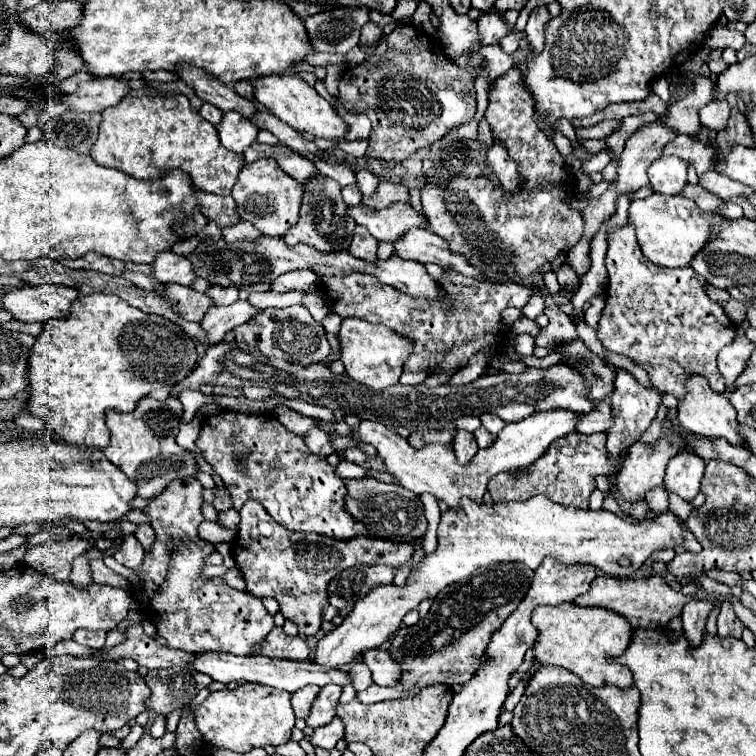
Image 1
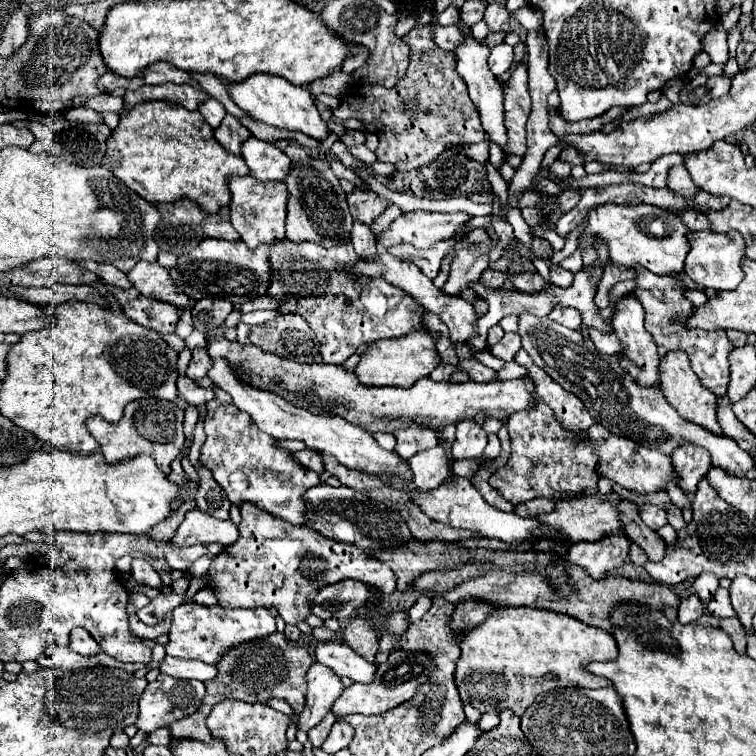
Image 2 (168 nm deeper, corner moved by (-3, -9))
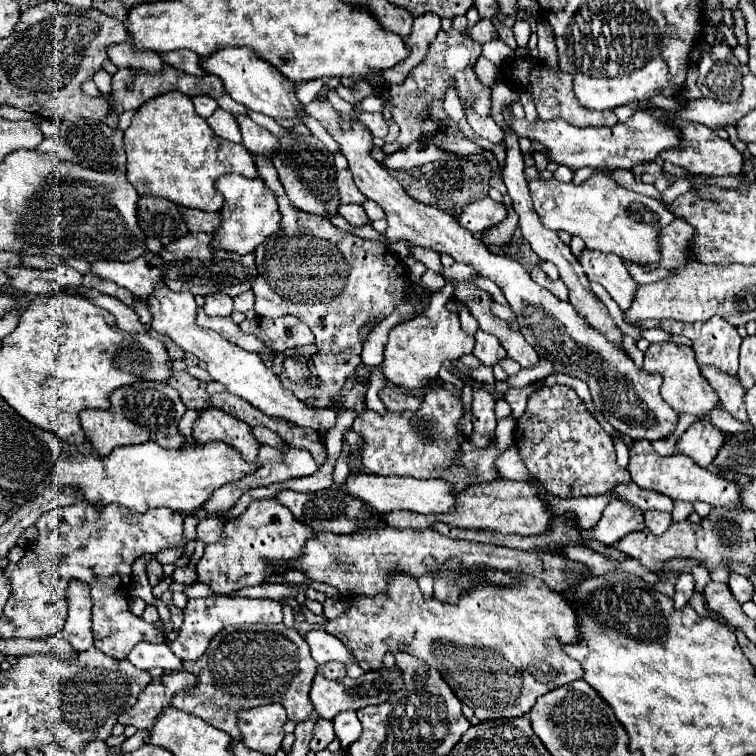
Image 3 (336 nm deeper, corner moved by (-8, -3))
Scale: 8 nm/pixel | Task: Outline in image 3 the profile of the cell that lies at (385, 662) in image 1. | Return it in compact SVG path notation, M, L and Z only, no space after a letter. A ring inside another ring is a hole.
M322 628L308 630L304 640L310 646L312 658L320 666L326 664L326 662L332 662L332 660L338 660L338 662L344 662L344 664L352 664L352 654L348 654L348 648L336 636L324 632Z

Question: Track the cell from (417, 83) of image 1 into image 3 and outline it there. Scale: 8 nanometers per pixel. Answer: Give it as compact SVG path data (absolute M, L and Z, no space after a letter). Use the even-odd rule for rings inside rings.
M470 8L466 12L466 18L468 18L468 26L464 30L454 30L452 28L450 32L444 32L444 30L438 32L438 36L436 36L434 44L430 46L426 58L408 74L404 84L386 88L386 94L392 98L392 104L390 104L392 118L400 126L398 142L402 144L402 148L406 148L408 144L412 144L412 142L416 142L420 138L426 138L426 136L438 132L442 122L448 118L448 114L442 108L442 100L444 100L444 94L446 94L452 80L458 84L460 100L468 102L480 116L488 116L490 88L482 86L478 76L472 70L472 64L480 56L480 46L482 44L472 40L470 34L468 34L470 28L480 20L478 10Z

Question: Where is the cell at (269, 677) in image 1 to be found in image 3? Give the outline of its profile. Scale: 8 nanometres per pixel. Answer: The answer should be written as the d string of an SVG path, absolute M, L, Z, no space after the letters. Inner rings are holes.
M166 642L162 644L136 644L130 654L128 660L140 668L140 670L150 670L150 668L164 668L164 670L180 670L182 660L174 656L174 652L170 650L170 646Z

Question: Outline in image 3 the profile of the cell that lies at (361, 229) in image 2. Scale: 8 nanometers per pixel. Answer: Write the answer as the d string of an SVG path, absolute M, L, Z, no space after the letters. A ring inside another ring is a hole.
M340 204L340 216L344 216L352 226L364 226L368 224L368 216L362 206L358 204Z

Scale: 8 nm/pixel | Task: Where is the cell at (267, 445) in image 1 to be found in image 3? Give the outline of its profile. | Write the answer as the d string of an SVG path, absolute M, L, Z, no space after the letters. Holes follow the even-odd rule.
M208 408L200 412L192 426L192 436L202 438L202 442L222 440L240 450L246 462L256 462L258 442L252 438L252 428L222 410Z

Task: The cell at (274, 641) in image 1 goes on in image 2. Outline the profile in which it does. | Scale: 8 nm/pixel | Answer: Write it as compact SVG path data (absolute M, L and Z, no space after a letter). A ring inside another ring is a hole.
M275 632L273 636L251 640L247 644L239 644L239 648L233 648L233 652L227 652L217 668L219 676L211 680L211 684L205 684L207 696L203 698L203 706L199 712L185 716L183 720L177 720L175 724L169 726L173 740L199 740L199 742L209 742L209 730L205 728L205 718L213 704L225 700L225 698L237 698L243 702L267 702L271 698L283 698L287 700L297 712L303 708L305 692L307 692L307 682L305 682L305 672L311 666L313 656L309 654L307 648L287 640L281 632Z

